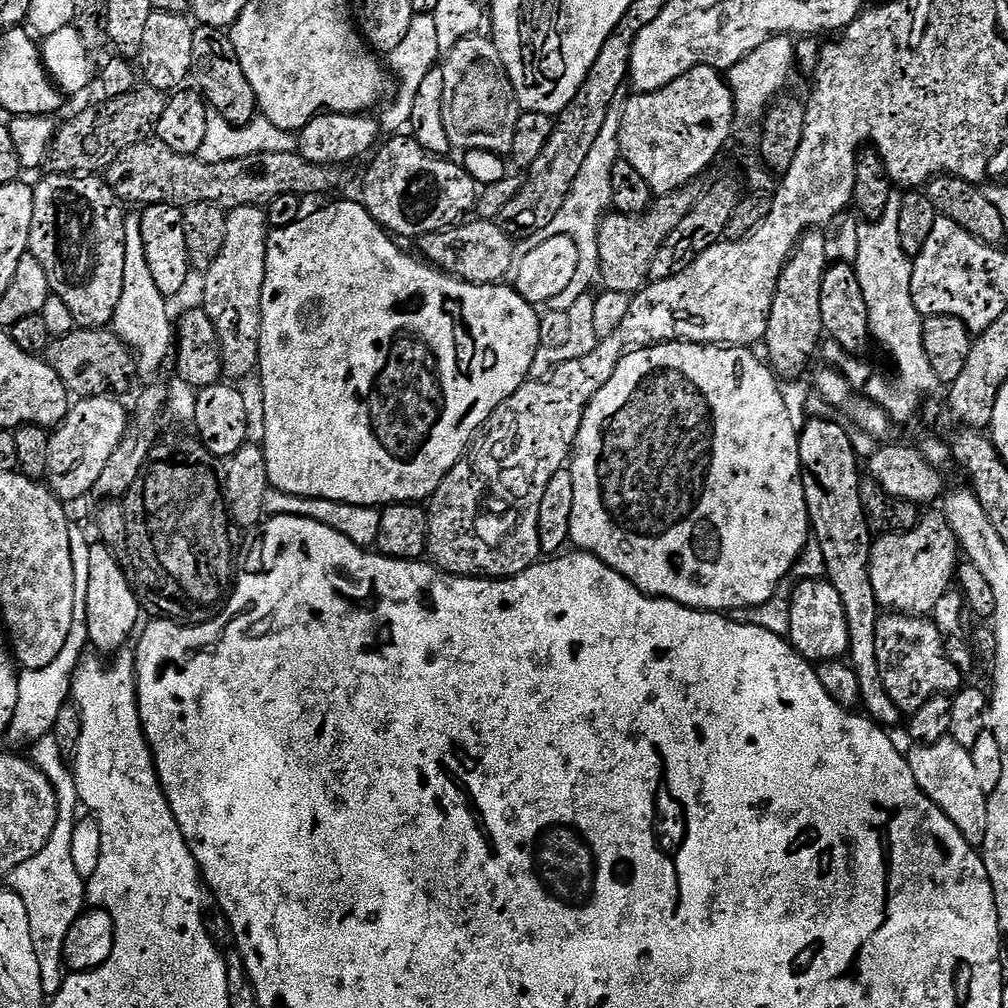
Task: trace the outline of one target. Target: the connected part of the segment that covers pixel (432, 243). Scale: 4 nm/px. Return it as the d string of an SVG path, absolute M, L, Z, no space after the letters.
M479 218L473 221L473 224L461 222L445 228L443 232L431 232L419 237L419 255L441 272L463 280L465 284L499 284L507 281L518 260L518 252L512 249L512 237L500 229L499 223Z

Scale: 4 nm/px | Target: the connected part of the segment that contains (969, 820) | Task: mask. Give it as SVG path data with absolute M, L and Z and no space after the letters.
M945 738L936 744L913 749L913 752L907 753L908 765L924 794L950 817L969 842L983 841L988 817L988 796L978 782L978 770L974 768L971 751L963 748L956 738Z

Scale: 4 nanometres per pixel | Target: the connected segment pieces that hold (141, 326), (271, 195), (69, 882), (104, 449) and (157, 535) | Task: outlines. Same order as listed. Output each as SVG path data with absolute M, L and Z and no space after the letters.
M136 218L124 221L124 249L126 250L126 266L122 278L122 296L116 307L111 322L119 340L127 345L138 361L138 368L144 372L156 372L164 364L174 348L174 320L168 317L169 301L158 290L158 282L154 282L154 274L150 274L150 266L146 262L146 254L142 246L140 222Z
M149 138L122 150L118 158L106 169L106 181L115 198L121 202L129 200L132 204L147 206L150 204L169 204L181 210L189 204L216 204L219 208L231 210L242 206L268 206L271 200L280 200L283 196L320 196L323 192L332 192L344 180L345 169L338 164L318 164L301 156L299 151L259 152L256 156L243 156L217 164L207 164L193 156L183 156L170 150L157 138Z
M46 735L37 744L31 745L30 759L38 770L42 770L42 774L48 776L50 786L54 786L54 794L58 798L58 822L46 846L42 846L34 858L22 862L22 866L13 870L6 881L7 887L16 892L26 905L30 938L34 938L34 954L38 954L38 966L42 970L42 990L48 998L57 996L62 990L66 975L64 943L71 927L86 911L86 880L83 875L80 877L81 869L74 862L72 853L80 795L73 769L69 761L68 764L64 761L64 752L54 737Z
M86 396L77 399L48 436L46 484L52 495L61 502L69 502L82 499L87 492L91 493L106 462L110 460L110 454L114 454L129 427L129 409L127 412L116 398Z
M182 458L153 468L143 484L144 508L150 518L150 532L154 534L152 551L193 605L219 605L234 580L232 536L228 533L230 515L225 507L221 477L216 474L216 468L198 466Z

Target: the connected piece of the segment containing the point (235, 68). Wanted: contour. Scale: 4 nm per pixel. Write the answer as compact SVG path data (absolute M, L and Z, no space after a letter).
M199 25L194 28L191 56L191 75L197 91L205 103L217 114L222 115L236 127L251 123L258 110L256 96L246 82L245 72L236 58L231 37L221 29Z

